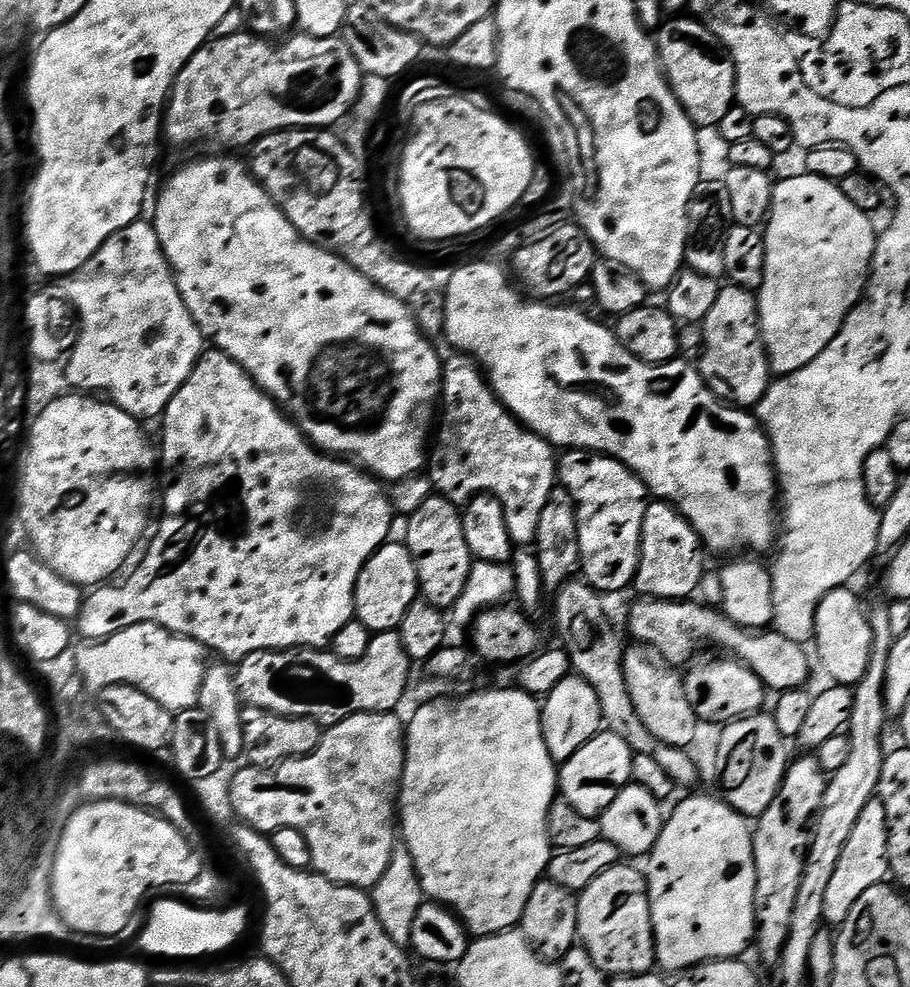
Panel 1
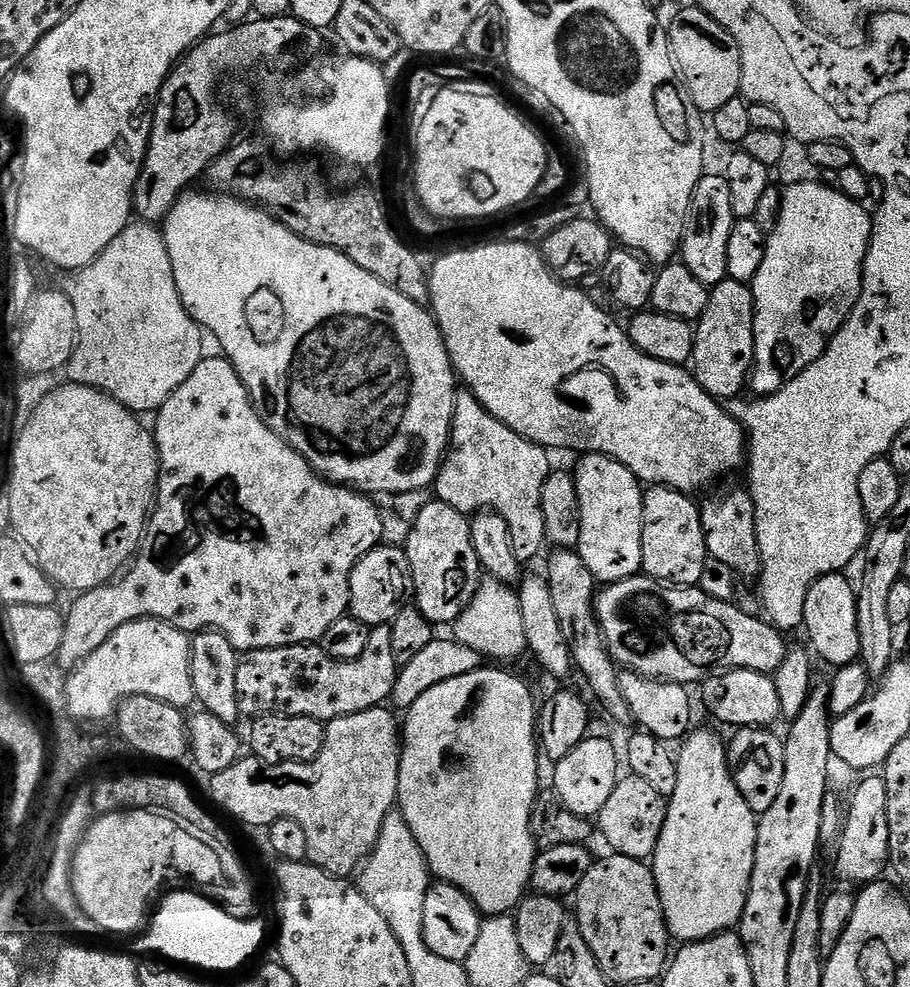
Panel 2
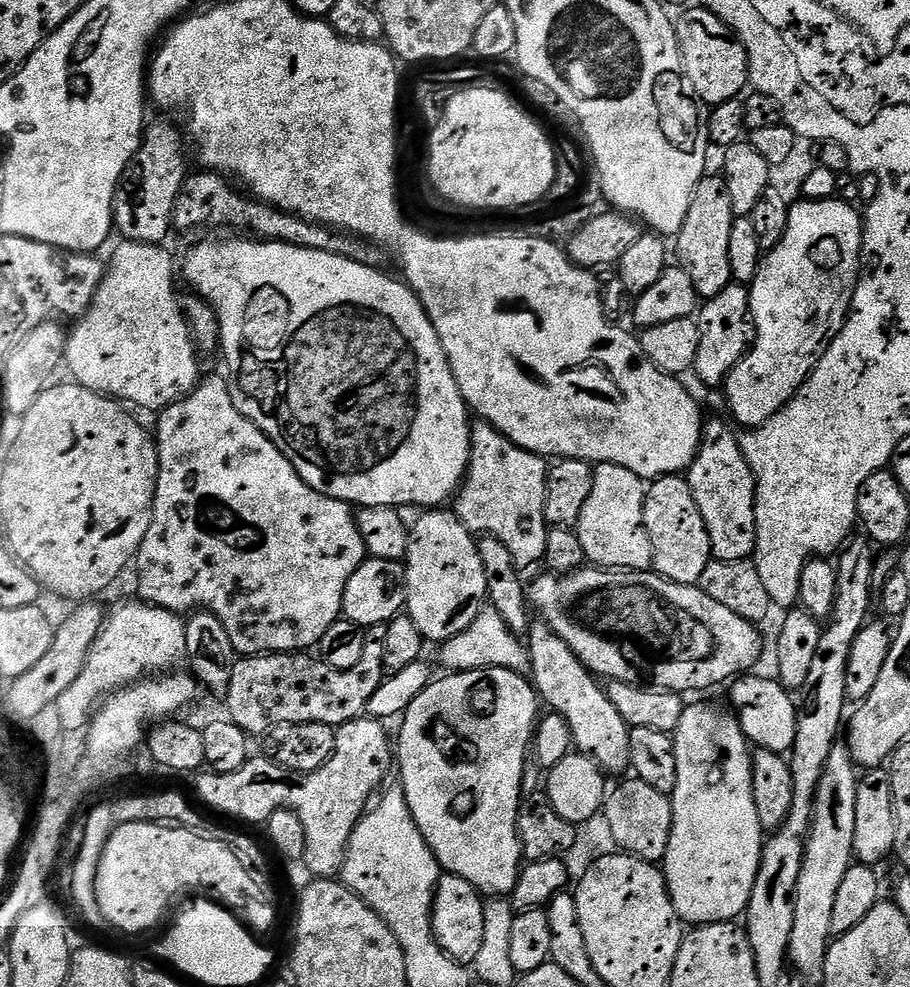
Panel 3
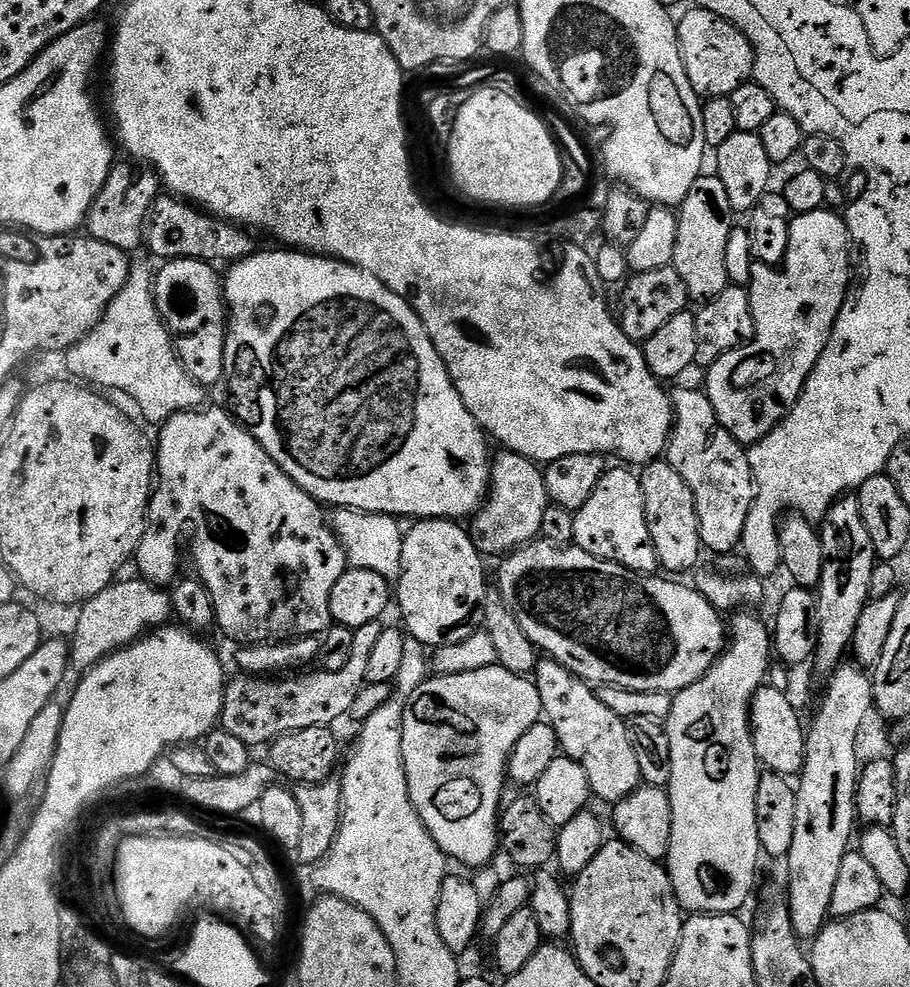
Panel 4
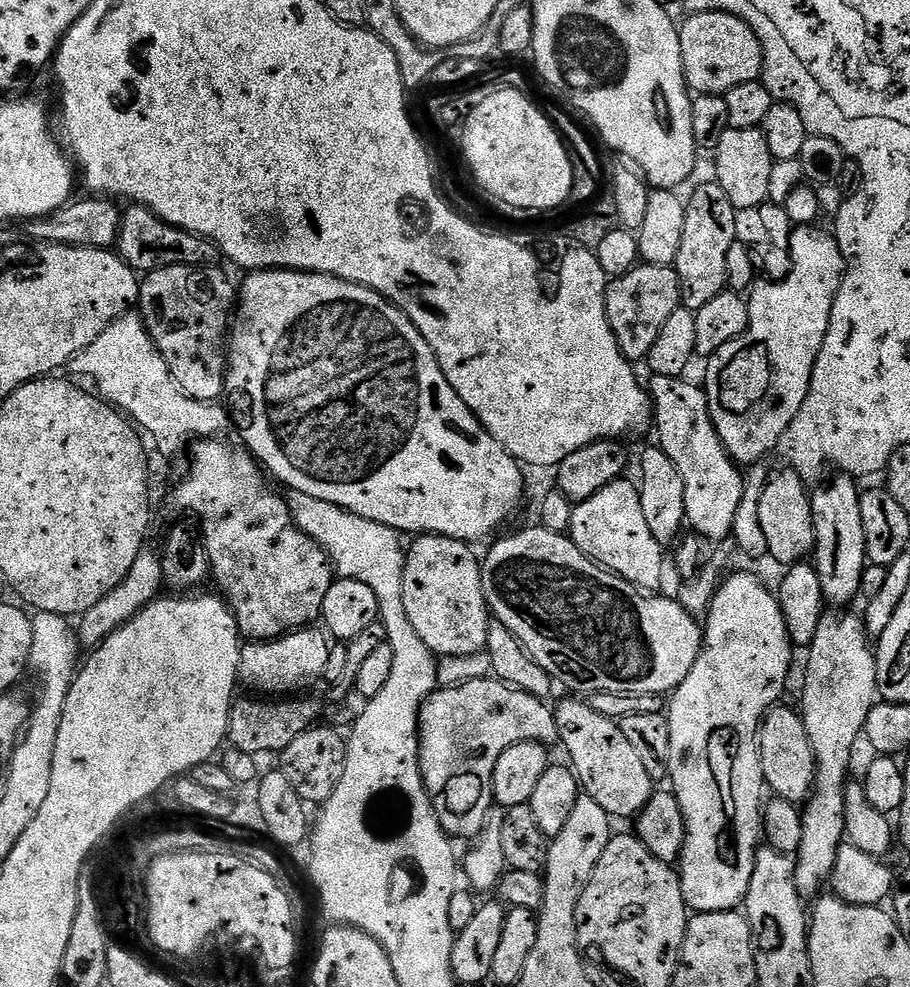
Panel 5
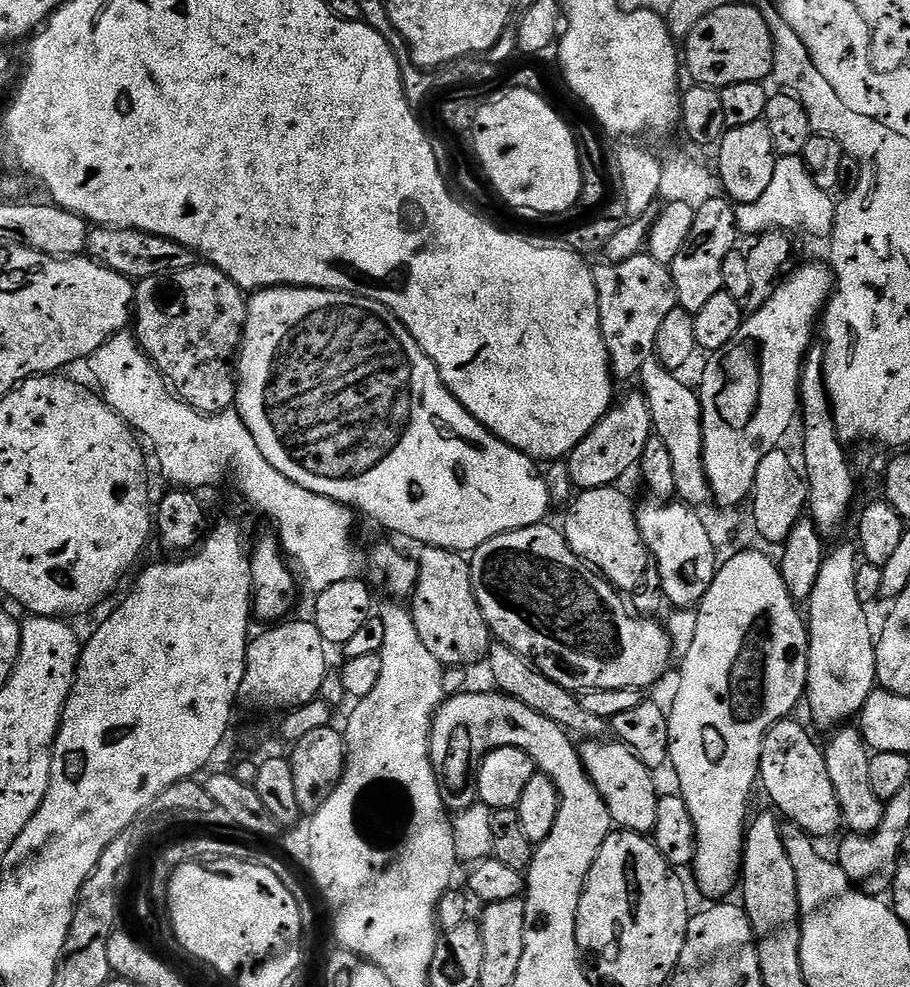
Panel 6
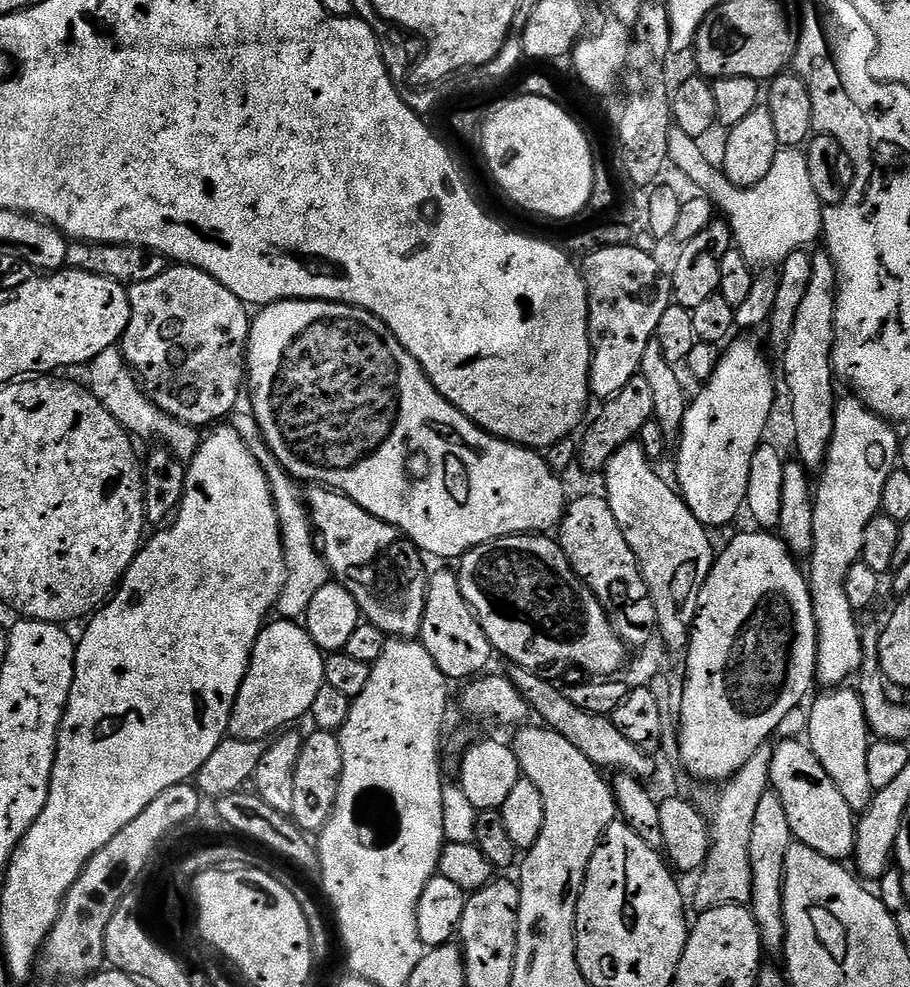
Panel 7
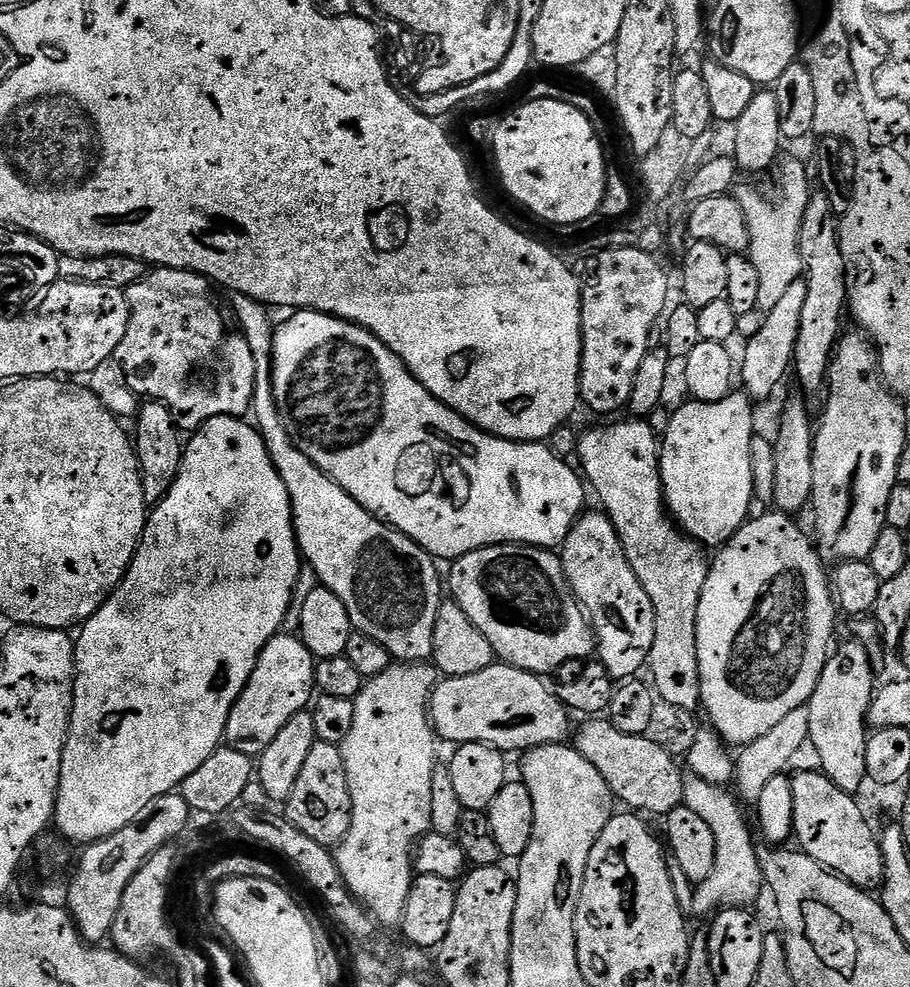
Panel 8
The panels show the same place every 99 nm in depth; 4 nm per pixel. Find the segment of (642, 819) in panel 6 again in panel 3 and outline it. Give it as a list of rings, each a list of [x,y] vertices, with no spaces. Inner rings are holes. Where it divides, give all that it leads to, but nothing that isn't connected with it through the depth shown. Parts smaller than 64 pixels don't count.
[[[536,622],[528,629],[526,637],[528,661],[532,667],[530,683],[541,701],[549,704],[555,715],[561,716],[570,728],[577,753],[591,758],[605,773],[624,772],[630,768],[629,726],[614,710],[614,702],[602,687],[601,681],[588,671],[568,646],[543,622]]]

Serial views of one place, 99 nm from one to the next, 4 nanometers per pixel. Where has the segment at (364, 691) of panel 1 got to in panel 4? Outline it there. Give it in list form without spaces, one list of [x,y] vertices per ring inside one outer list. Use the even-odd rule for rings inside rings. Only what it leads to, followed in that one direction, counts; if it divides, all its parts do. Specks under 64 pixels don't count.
[[[375,620],[355,629],[354,654],[350,654],[350,662],[346,662],[342,670],[305,671],[303,674],[292,674],[287,678],[251,674],[236,674],[233,680],[231,677],[224,686],[224,705],[220,711],[222,728],[249,746],[268,746],[285,732],[326,728],[335,725],[335,720],[344,720],[349,715],[355,698],[368,684],[366,665],[384,627],[380,620]]]

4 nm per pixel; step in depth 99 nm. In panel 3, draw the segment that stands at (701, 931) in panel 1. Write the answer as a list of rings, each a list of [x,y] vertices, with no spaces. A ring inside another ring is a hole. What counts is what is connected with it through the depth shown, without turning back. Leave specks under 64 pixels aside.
[[[689,703],[674,733],[678,782],[670,797],[674,822],[662,861],[662,871],[674,910],[688,926],[722,924],[745,915],[750,894],[754,890],[754,878],[758,874],[760,851],[764,849],[765,837],[762,835],[752,789],[752,752],[739,719],[725,708],[719,708],[716,704]]]

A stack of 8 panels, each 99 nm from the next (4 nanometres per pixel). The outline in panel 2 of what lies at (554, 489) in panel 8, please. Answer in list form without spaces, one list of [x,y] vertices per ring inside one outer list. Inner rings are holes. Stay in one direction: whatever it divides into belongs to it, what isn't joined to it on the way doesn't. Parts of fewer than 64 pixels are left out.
[[[189,190],[185,192],[170,210],[167,218],[162,222],[166,250],[170,254],[170,266],[174,266],[174,282],[178,286],[178,294],[182,298],[182,302],[189,314],[195,318],[196,323],[200,325],[205,333],[211,336],[212,332],[213,338],[220,343],[221,349],[219,348],[219,351],[234,366],[234,370],[239,374],[241,382],[246,386],[249,398],[256,405],[257,412],[268,423],[268,427],[273,428],[295,452],[302,454],[302,458],[306,458],[306,462],[317,474],[332,484],[351,486],[364,494],[377,494],[376,492],[381,492],[384,496],[400,496],[403,492],[420,492],[423,488],[431,489],[436,483],[436,475],[440,472],[441,463],[450,447],[452,419],[454,418],[456,397],[458,395],[458,389],[456,389],[456,384],[458,388],[458,377],[453,369],[452,360],[448,357],[448,351],[444,345],[440,327],[436,325],[436,317],[432,315],[431,311],[425,305],[406,298],[406,294],[394,290],[394,286],[386,286],[384,282],[374,278],[366,270],[362,270],[362,266],[358,266],[353,260],[346,258],[346,254],[342,254],[338,249],[323,248],[321,244],[312,244],[309,240],[304,240],[298,234],[294,234],[282,221],[277,220],[271,212],[265,210],[263,207],[227,194],[215,194],[212,192],[205,192],[206,194],[204,194],[196,191]]]

